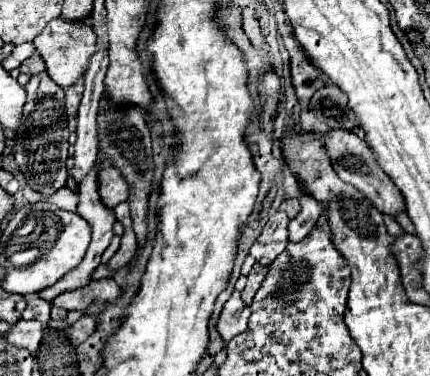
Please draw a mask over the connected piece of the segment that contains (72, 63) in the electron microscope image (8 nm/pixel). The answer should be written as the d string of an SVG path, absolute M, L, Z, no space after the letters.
M56 18L50 24L46 24L46 28L40 32L40 36L36 36L34 44L38 48L38 54L46 62L48 76L58 86L70 88L72 84L78 82L78 78L84 76L88 62L96 52L96 34L92 30L92 26L86 22L66 22L62 18Z

